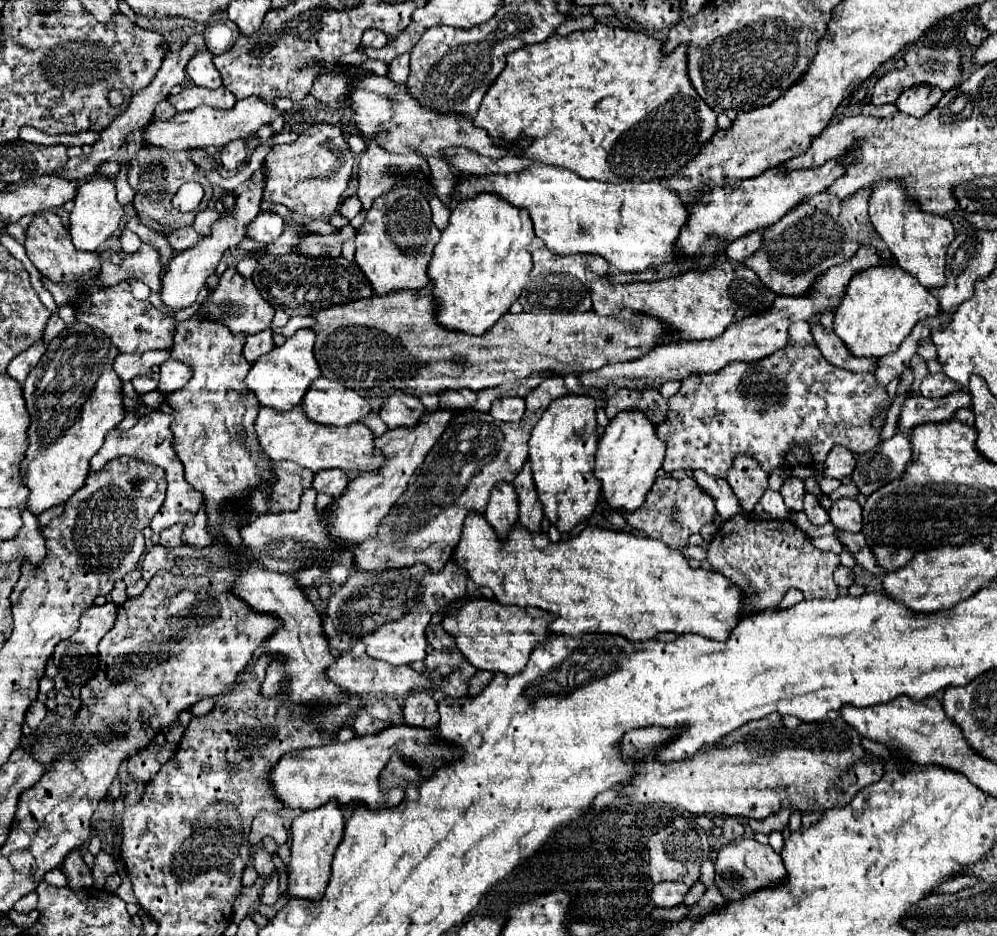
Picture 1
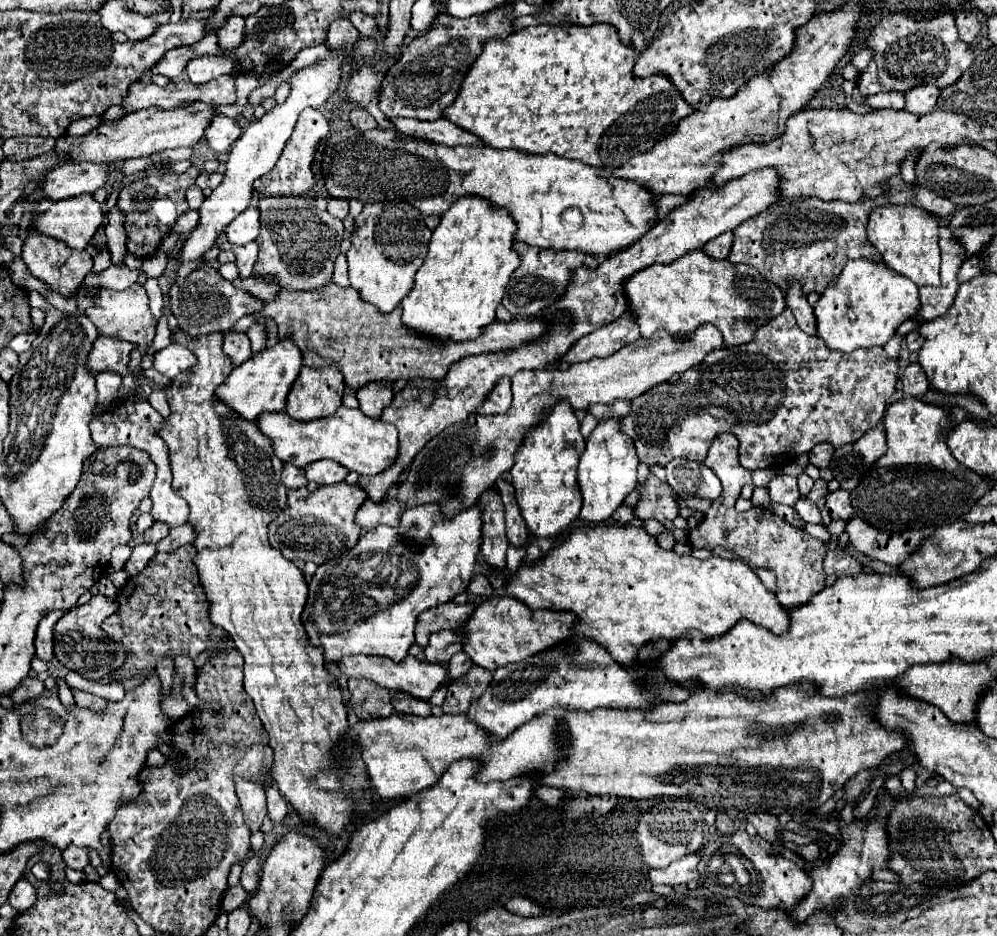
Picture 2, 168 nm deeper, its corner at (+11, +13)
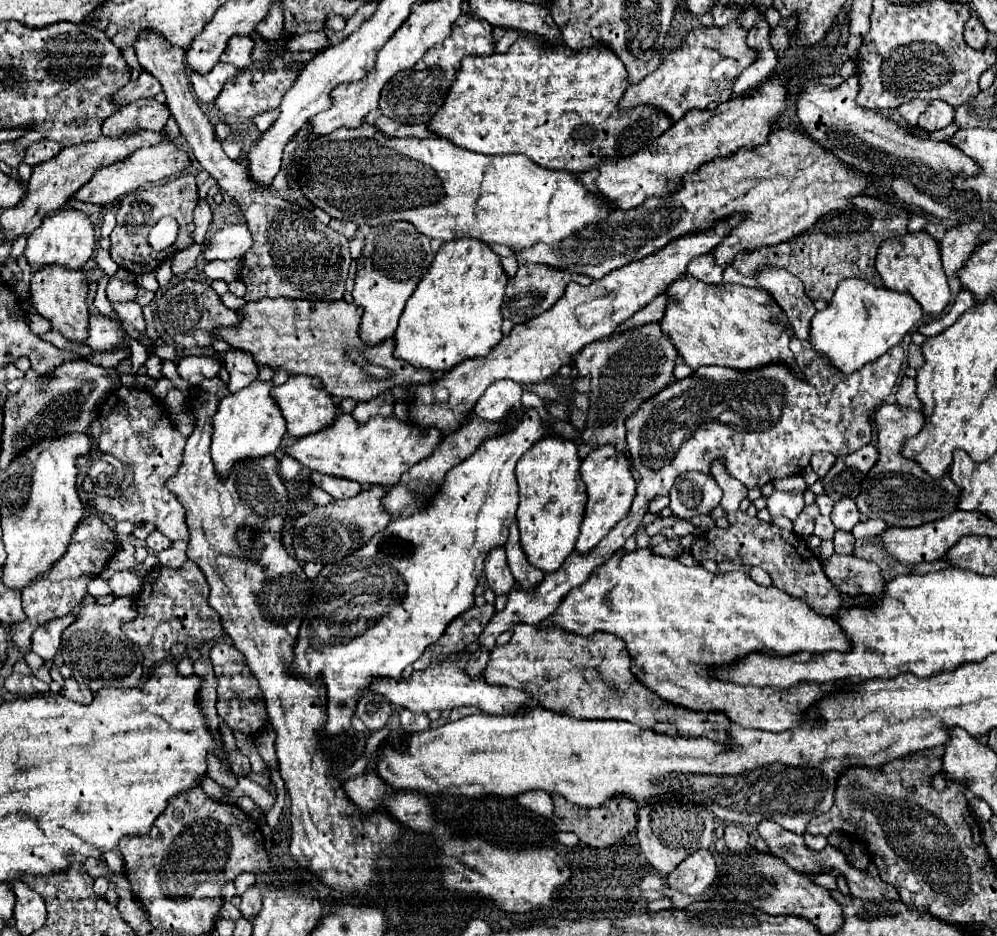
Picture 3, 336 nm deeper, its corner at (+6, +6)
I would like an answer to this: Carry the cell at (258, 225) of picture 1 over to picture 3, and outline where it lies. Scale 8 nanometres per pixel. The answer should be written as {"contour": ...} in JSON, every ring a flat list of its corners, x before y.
{"contour":[[245,222,229,224,211,236,211,240,203,252,203,258,207,262,243,258,251,246,253,246,253,236]]}

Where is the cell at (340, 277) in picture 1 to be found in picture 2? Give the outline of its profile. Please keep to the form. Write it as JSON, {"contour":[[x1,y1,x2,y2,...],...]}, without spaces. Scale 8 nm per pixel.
{"contour":[[248,277,248,279,236,279,232,283,236,289,242,289,246,293,250,293,252,297,260,299,260,301,272,301,276,297,276,293,280,291,280,287,276,287,274,283,268,281,260,281,256,277]]}

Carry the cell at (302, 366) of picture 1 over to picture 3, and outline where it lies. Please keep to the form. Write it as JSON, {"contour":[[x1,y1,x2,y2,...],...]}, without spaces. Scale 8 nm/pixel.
{"contour":[[255,380,253,384,245,386,241,392,229,394,219,402,217,414,213,416,213,442,211,442,211,456,215,468,221,476,227,476,231,466,249,456,265,456,277,452,281,440,287,432,285,418,277,408,277,402,271,396,273,380]]}

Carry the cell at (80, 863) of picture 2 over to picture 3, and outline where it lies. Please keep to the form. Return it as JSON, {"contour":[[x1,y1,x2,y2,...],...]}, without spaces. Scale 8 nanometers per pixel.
{"contour":[[85,860,83,864,83,870,91,876,91,878,99,878,99,876,105,876,109,874,109,868,101,862,101,860]]}

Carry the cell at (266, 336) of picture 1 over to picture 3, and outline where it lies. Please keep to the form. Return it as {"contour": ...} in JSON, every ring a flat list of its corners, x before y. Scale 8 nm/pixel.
{"contour":[[227,350,223,354,223,360,227,364,227,372,229,372,229,392,235,394,241,388,245,388,247,384,251,384,257,378,257,364,255,360,241,352,241,350]]}

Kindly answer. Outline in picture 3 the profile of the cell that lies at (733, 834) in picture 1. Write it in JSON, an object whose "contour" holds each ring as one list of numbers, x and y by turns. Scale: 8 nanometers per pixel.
{"contour":[[729,824,725,828,725,842,727,842,731,852,745,852,747,846,749,846,749,836,741,826]]}

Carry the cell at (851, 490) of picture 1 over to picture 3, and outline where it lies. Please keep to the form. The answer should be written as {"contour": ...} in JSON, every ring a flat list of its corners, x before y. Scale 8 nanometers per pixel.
{"contour":[[817,504,805,506,803,512,797,516,797,520,793,522,793,524,795,524,795,534,801,536,801,538,809,538,811,532,813,532,813,522,815,522,817,516,819,516]]}

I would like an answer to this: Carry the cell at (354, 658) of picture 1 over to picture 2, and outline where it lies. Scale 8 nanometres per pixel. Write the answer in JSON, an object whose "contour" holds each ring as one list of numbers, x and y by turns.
{"contour":[[356,655,356,657,348,657,348,659,340,661,338,667,340,667,340,673,346,675,346,677,370,679,376,685,380,685,380,687,384,687,388,691,404,691,404,693,408,693,408,695,412,695,414,699,420,699,420,701,428,701,434,695,434,691,438,691,442,685,452,683,452,679,450,679,444,665,420,661,416,657,406,657,402,663,394,663,392,659,386,659,386,657]]}

